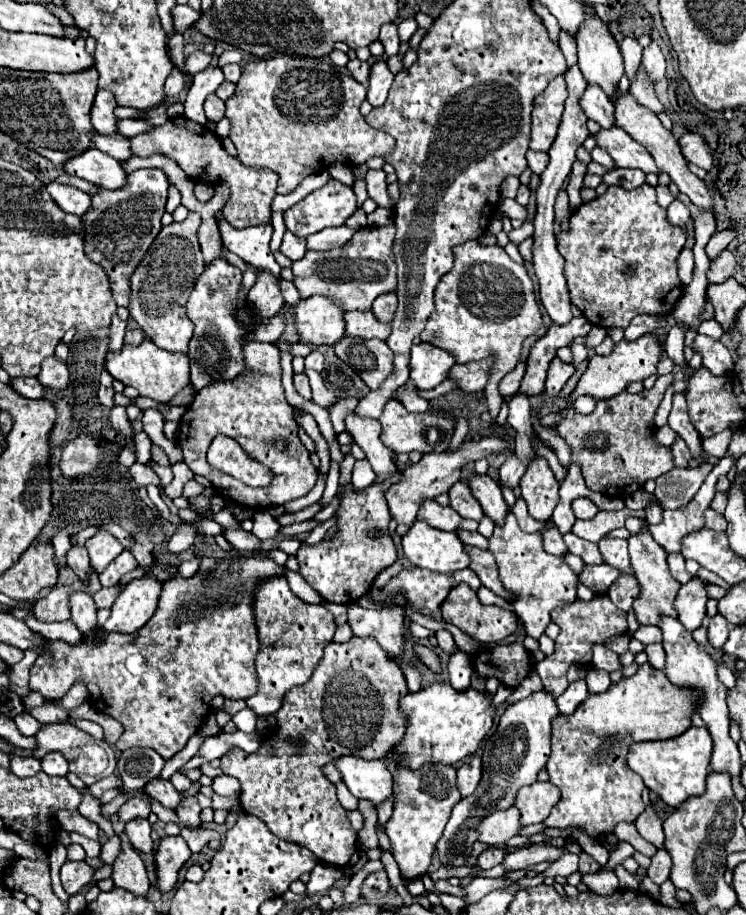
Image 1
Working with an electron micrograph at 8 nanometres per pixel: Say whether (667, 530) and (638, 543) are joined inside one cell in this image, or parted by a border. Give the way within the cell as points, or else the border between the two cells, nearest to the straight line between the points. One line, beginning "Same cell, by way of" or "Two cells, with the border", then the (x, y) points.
Two cells, with the border (631, 536), (641, 532), (641, 528), (645, 526), (650, 531), (650, 535), (653, 535), (655, 542), (660, 544), (668, 553)

